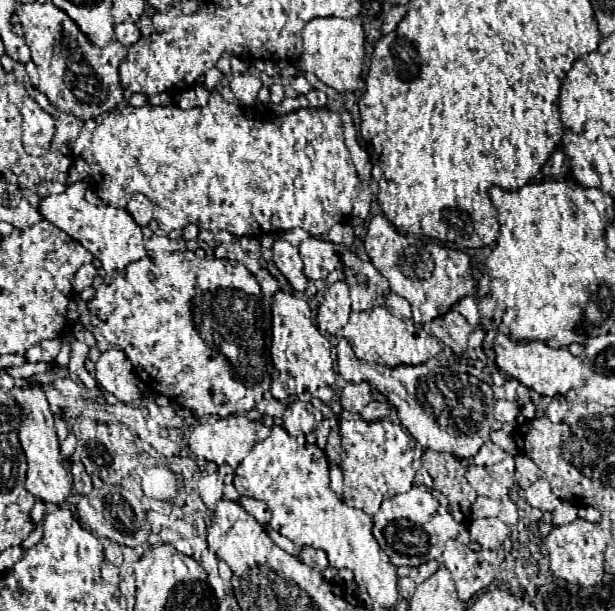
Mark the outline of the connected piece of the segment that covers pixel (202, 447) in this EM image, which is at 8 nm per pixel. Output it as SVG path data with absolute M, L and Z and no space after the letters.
M228 416L228 418L204 418L190 434L190 450L196 458L204 458L216 466L228 464L236 468L256 444L256 432L252 420L246 416Z

